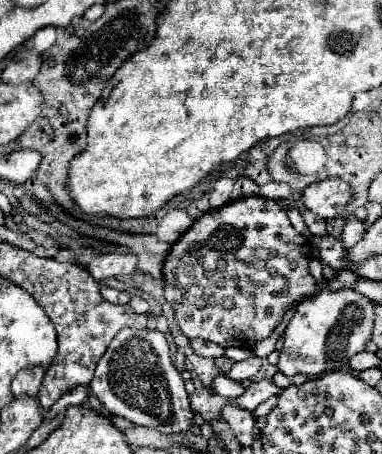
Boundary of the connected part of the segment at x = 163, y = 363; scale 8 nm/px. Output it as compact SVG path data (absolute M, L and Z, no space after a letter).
M121 330L97 362L95 376L89 386L111 414L127 418L133 424L151 426L163 434L173 434L189 430L193 422L183 378L175 370L167 338L159 330Z

